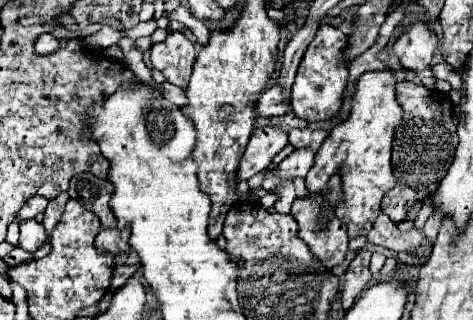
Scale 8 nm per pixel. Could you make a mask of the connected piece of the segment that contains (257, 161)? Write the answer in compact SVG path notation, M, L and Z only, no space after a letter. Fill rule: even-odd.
M260 126L254 130L252 140L246 146L246 152L240 158L238 170L236 170L236 180L248 180L254 174L262 172L268 168L272 158L288 144L288 134L272 128L272 126Z

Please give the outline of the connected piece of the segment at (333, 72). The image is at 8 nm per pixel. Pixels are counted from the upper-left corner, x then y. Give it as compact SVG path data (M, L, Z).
M324 24L318 28L318 34L314 36L312 44L304 52L304 58L300 62L294 86L292 86L292 112L300 116L302 120L314 122L314 120L328 120L332 118L340 106L342 106L342 92L346 88L348 68L342 66L342 48L348 42L346 34L330 24Z

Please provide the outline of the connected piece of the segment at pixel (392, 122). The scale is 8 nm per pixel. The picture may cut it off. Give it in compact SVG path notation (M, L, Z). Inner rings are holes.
M392 68L370 70L364 72L356 84L356 92L352 96L352 108L348 118L332 128L330 136L322 142L316 152L316 162L306 176L306 188L312 194L320 194L326 188L328 178L340 170L344 198L340 206L336 206L336 218L340 218L348 226L348 236L366 236L372 228L376 216L380 214L380 202L388 190L394 186L392 172L392 138L394 130L402 122L402 110L396 102L396 78Z

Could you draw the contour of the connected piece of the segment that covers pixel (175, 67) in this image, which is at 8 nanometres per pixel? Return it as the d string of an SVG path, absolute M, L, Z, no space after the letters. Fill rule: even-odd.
M170 32L166 40L150 48L150 62L158 68L170 84L188 86L192 76L192 64L196 58L194 44L186 38L184 32Z

